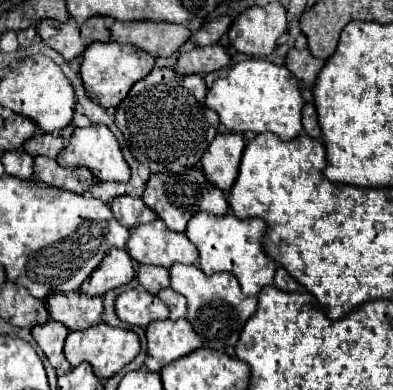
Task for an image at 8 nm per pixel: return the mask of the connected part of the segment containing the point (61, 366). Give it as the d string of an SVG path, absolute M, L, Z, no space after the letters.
M47 321L45 325L33 327L31 333L33 333L33 339L37 341L37 345L43 349L49 363L59 373L67 373L71 369L71 365L67 363L67 359L63 355L63 343L65 343L65 337L69 335L69 329L63 323Z

